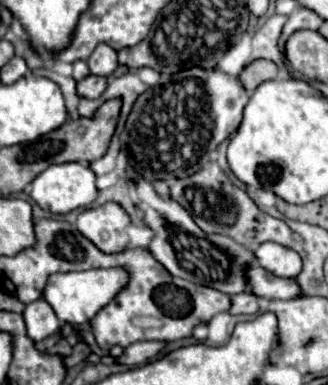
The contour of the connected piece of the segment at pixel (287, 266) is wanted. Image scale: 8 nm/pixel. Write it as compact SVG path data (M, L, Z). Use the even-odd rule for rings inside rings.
M262 243L254 251L254 257L260 267L264 267L266 271L270 271L276 277L294 279L302 269L300 255L292 249L278 245L278 243Z

